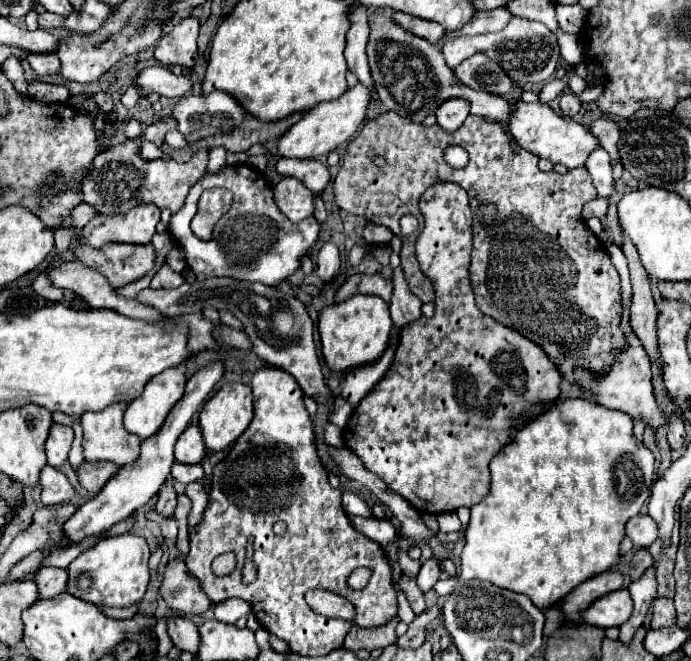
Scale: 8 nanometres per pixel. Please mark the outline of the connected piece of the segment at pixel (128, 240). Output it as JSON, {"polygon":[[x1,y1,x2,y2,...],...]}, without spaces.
{"polygon":[[151,204,137,206,135,210,117,218,93,218,83,230,79,246,101,248,109,242,121,244,149,244,159,222,159,208]]}

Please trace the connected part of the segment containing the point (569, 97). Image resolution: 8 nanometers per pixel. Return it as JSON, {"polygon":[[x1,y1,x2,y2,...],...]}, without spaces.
{"polygon":[[565,94,565,96,559,98,559,106,561,106,563,116,569,116,571,118,571,116,575,116,579,112,581,102,579,102,579,98,575,94]]}

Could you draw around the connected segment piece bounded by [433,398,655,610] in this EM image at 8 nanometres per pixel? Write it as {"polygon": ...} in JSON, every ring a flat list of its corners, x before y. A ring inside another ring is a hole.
{"polygon":[[585,398,559,400,551,410,531,420,519,430,513,444,505,446,491,460,491,492,471,508,467,542,461,553,461,574,455,580,440,579,434,591,444,597,459,582,471,578,487,580,495,586,527,594,541,610,555,606,575,586,587,578,611,570,621,560,625,524,637,516,649,498,655,456,633,436,633,422,627,414,593,404],[625,458,623,480,617,480,617,466]]}

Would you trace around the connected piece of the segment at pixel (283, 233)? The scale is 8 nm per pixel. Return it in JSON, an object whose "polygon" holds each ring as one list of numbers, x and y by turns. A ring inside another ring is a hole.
{"polygon":[[233,166,223,174,205,174,185,198,185,204,169,220,169,232,175,242,185,250,187,266,195,272,197,280,207,280,215,276,229,276,237,280,263,282,275,286,279,280,285,280,301,266,301,256,311,250,319,236,321,224,309,216,301,222,289,222,285,214,273,202,273,190,267,184,265,176,251,166],[207,188,227,188,233,192,231,210,215,224,211,240,199,240,191,232,191,218,197,212,197,200]]}

